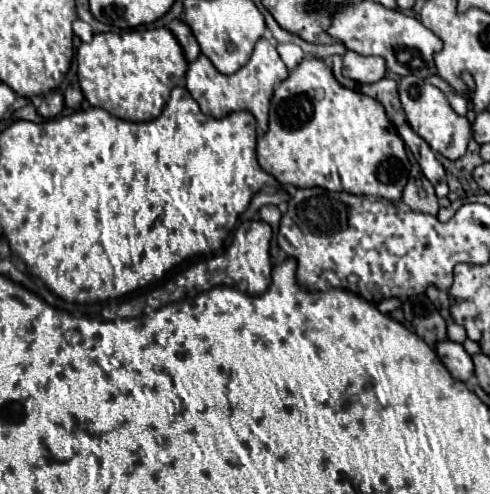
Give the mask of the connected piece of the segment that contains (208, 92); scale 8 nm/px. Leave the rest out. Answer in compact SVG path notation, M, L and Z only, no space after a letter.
M260 39L254 47L250 61L242 69L238 69L234 75L222 75L220 71L216 71L216 67L206 55L200 55L188 67L186 87L190 95L194 97L194 101L200 105L202 113L214 119L222 119L234 111L248 111L256 117L258 127L266 131L268 129L268 109L270 109L270 99L274 95L274 87L286 77L288 77L288 69L282 63L276 47L272 47L266 39Z

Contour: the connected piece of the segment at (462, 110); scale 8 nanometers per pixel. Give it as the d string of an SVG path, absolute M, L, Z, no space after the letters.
M429 76L424 81L438 87L445 94L455 112L460 116L466 116L468 105L466 99L459 93L456 93L441 77Z

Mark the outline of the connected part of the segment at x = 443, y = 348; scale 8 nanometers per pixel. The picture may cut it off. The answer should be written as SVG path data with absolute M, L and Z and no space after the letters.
M454 341L438 343L436 353L438 353L440 361L444 363L444 367L452 373L452 377L454 377L456 381L466 383L468 377L474 373L472 357L464 351L464 347L462 347L460 343L454 343Z

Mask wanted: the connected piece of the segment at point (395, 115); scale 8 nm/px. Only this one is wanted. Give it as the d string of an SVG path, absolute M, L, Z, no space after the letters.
M380 79L376 83L370 83L370 85L360 85L360 91L368 97L374 97L376 101L380 101L390 117L390 121L400 127L406 123L406 115L404 115L404 109L402 109L402 103L398 99L398 83L394 79Z

